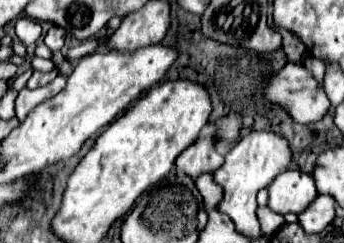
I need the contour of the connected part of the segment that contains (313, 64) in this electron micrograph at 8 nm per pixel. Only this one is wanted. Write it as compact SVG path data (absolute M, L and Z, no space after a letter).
M308 57L304 61L304 65L313 73L313 76L321 85L323 85L323 78L325 73L325 64L322 60L316 57Z

